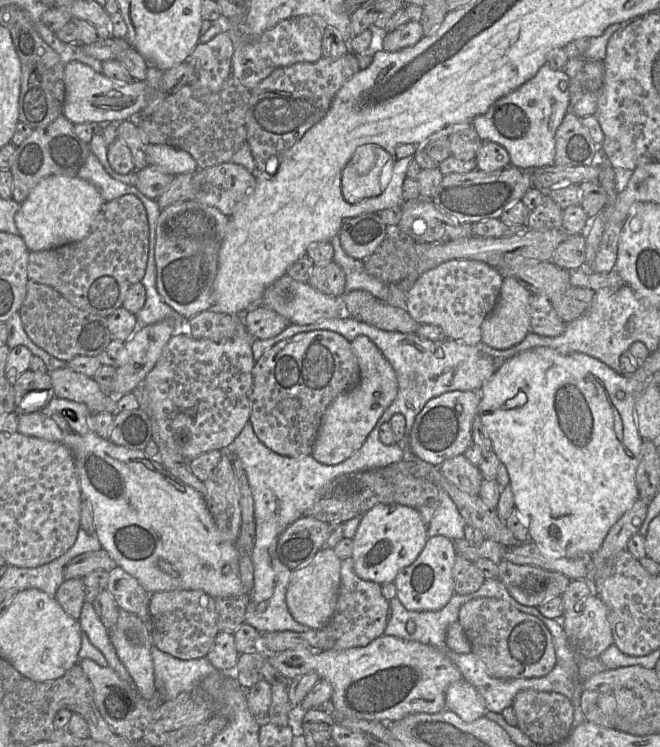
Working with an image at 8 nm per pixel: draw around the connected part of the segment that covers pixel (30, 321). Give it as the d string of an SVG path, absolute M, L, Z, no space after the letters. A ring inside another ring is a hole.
M30 279L19 314L30 340L51 356L65 362L77 356L98 356L113 340L107 317L80 310L54 288Z

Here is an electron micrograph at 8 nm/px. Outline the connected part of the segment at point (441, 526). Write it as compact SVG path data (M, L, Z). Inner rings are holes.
M439 489L440 505L428 525L428 536L445 536L455 541L464 539L465 520L449 494Z

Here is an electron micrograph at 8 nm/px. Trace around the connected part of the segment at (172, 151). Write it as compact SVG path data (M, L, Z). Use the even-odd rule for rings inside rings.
M148 144L146 156L149 165L158 166L161 171L173 176L195 173L199 169L188 152L168 145Z

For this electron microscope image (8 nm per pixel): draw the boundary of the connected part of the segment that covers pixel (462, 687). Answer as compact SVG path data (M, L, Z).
M464 678L446 689L445 709L455 713L465 722L474 722L488 711L482 695Z

